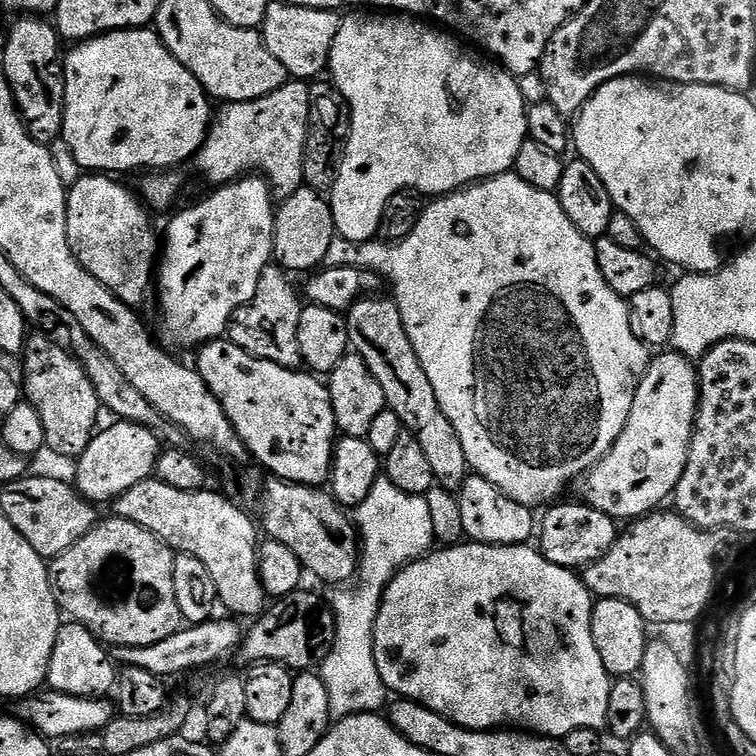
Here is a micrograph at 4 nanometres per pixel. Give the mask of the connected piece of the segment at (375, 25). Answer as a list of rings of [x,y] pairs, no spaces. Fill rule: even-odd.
[[[407,14],[360,15],[364,16],[345,15],[341,19],[338,38],[334,38],[332,57],[328,59],[332,80],[336,83],[337,90],[335,89],[335,91],[342,97],[343,103],[348,105],[350,113],[348,142],[344,146],[340,173],[330,193],[330,203],[339,239],[341,241],[349,240],[352,246],[367,244],[377,239],[382,222],[382,210],[386,210],[386,202],[390,202],[390,198],[394,198],[394,194],[411,190],[424,198],[439,198],[448,195],[449,192],[458,192],[470,184],[479,184],[482,180],[489,180],[492,176],[501,176],[504,172],[515,169],[518,150],[522,150],[522,142],[529,139],[528,108],[526,103],[524,104],[524,96],[520,93],[519,86],[516,85],[519,84],[517,77],[513,76],[511,72],[495,63],[492,63],[493,65],[483,64],[482,61],[475,60],[463,48],[465,45],[455,35],[449,34],[423,19],[413,18]]]

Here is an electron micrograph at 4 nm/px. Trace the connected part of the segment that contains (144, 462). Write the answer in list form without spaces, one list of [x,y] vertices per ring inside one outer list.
[[[115,421],[106,430],[101,429],[92,437],[90,446],[86,448],[82,455],[77,459],[75,487],[81,496],[86,500],[101,502],[100,500],[115,501],[117,496],[136,486],[138,482],[151,479],[155,473],[157,460],[162,451],[162,442],[156,433],[138,423],[126,423]]]

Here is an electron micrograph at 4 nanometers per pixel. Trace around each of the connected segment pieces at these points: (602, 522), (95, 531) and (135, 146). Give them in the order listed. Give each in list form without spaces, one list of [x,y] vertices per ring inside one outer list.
[[[556,502],[547,509],[548,513],[538,524],[538,543],[539,552],[544,555],[550,562],[554,562],[554,566],[562,566],[563,568],[571,568],[573,570],[583,570],[589,564],[598,562],[606,554],[606,550],[610,550],[610,546],[614,546],[618,535],[617,521],[611,516],[602,514],[602,510],[594,510],[588,504],[577,502],[577,504],[560,504],[564,502]]]
[[[101,519],[70,550],[51,561],[52,593],[75,623],[86,626],[105,645],[125,648],[162,642],[182,628],[174,594],[176,556],[142,526],[111,519]]]
[[[147,27],[123,28],[120,32],[106,32],[103,36],[94,36],[91,40],[81,40],[63,57],[64,62],[64,85],[66,86],[66,98],[64,99],[64,131],[62,133],[63,143],[68,143],[72,156],[84,167],[84,170],[91,170],[96,174],[120,174],[116,172],[132,172],[135,168],[148,168],[144,170],[172,170],[175,164],[183,160],[191,161],[204,144],[208,136],[208,127],[212,124],[214,115],[214,104],[203,86],[166,50],[166,46],[160,41],[155,31]]]

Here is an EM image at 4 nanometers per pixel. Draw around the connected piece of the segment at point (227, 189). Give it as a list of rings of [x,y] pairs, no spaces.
[[[248,174],[238,180],[233,180],[231,184],[221,184],[215,189],[213,196],[208,196],[205,200],[197,202],[193,208],[188,208],[185,212],[180,212],[168,224],[168,233],[162,236],[162,255],[158,260],[158,292],[160,288],[160,332],[164,335],[163,343],[176,348],[199,349],[201,346],[210,343],[211,340],[219,340],[228,331],[228,323],[232,321],[232,315],[242,306],[254,298],[254,290],[258,290],[258,278],[262,278],[262,270],[273,263],[274,257],[272,247],[274,246],[274,226],[276,225],[276,214],[274,211],[274,197],[272,189],[268,187],[268,181],[256,174]]]

